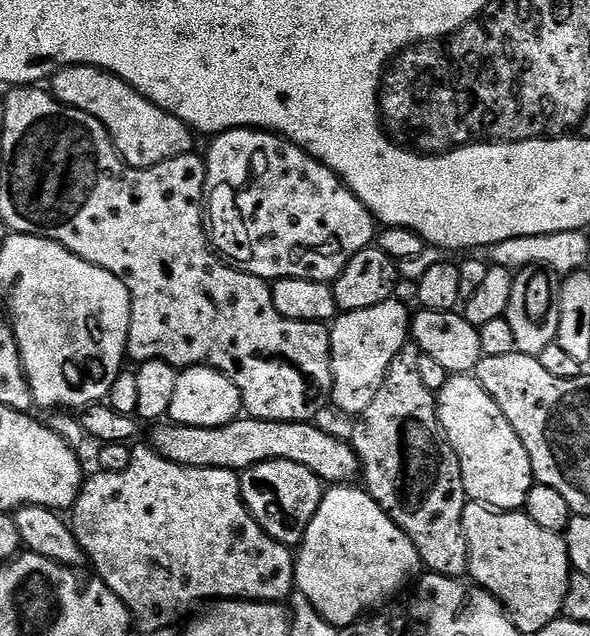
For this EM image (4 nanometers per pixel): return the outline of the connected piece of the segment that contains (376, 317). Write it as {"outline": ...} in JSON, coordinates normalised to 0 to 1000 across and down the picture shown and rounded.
{"outline":[[[669,469],[647,475],[641,481],[627,481],[620,487],[600,487],[598,491],[576,491],[569,502],[559,509],[559,544],[563,546],[563,619],[559,624],[561,634],[569,646],[581,648],[583,653],[598,657],[608,656],[627,638],[627,632],[634,632],[634,626],[641,619],[644,608],[651,605],[651,596],[658,591],[661,575],[668,569],[668,563],[675,557],[675,550],[681,550],[685,541],[695,535],[695,484],[681,472]]]}

